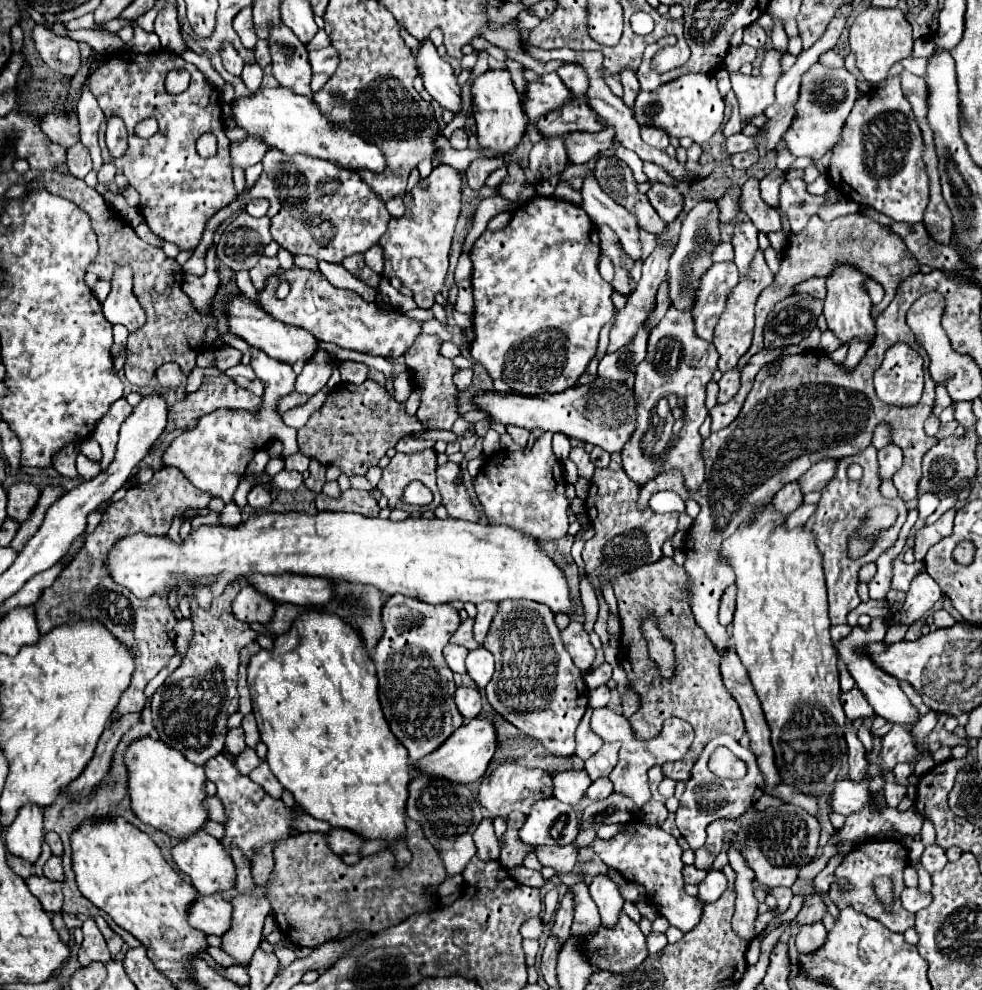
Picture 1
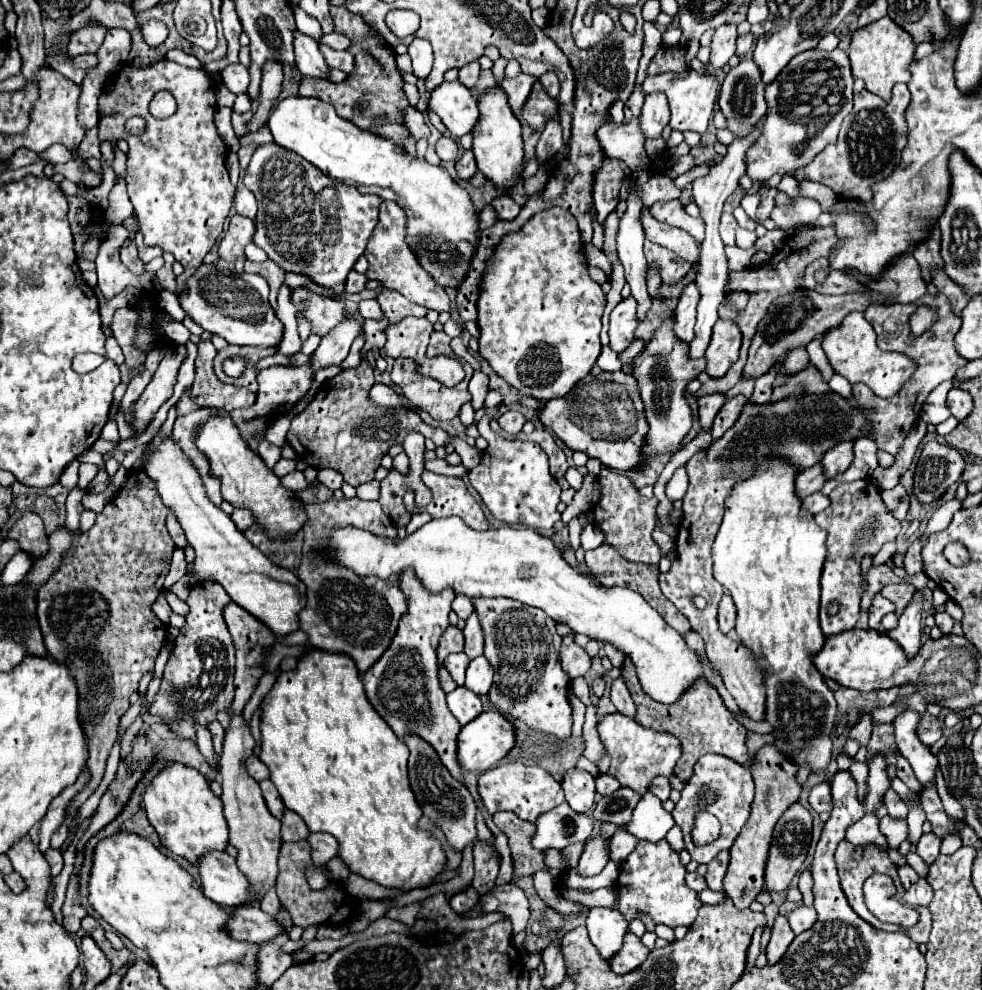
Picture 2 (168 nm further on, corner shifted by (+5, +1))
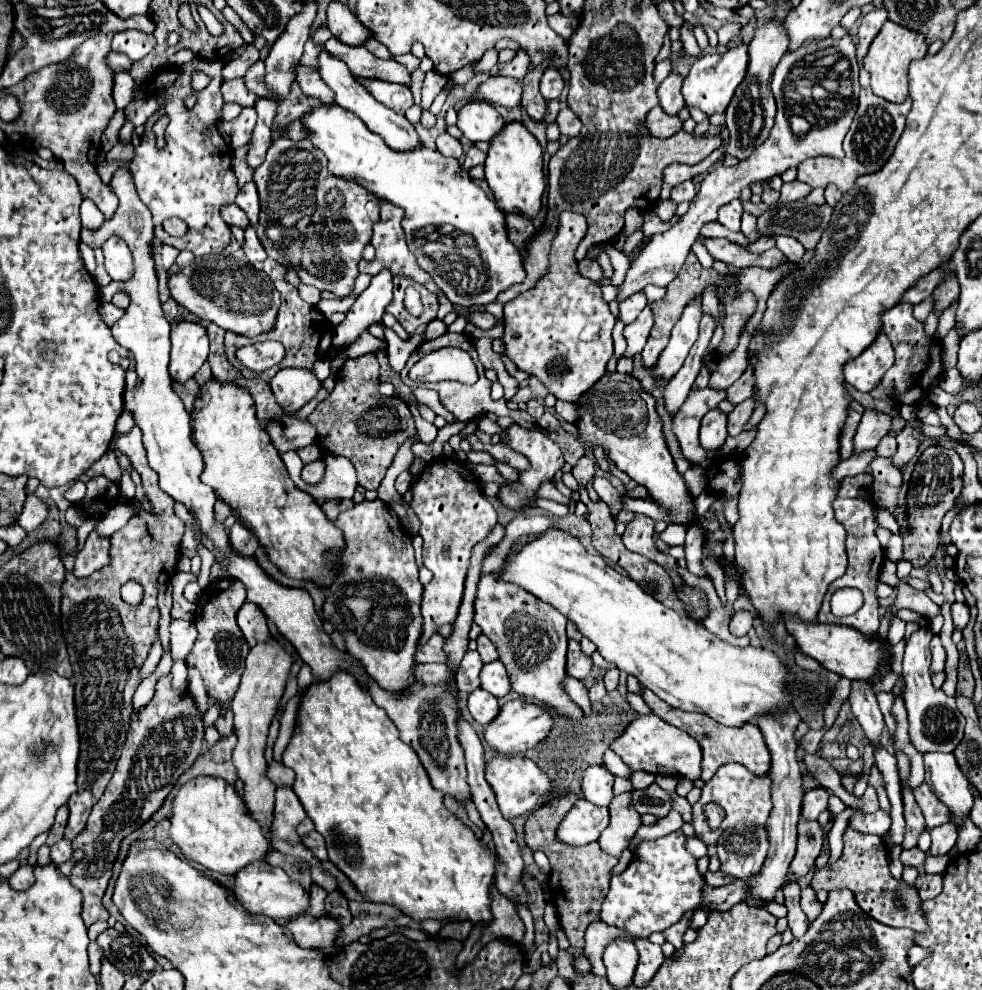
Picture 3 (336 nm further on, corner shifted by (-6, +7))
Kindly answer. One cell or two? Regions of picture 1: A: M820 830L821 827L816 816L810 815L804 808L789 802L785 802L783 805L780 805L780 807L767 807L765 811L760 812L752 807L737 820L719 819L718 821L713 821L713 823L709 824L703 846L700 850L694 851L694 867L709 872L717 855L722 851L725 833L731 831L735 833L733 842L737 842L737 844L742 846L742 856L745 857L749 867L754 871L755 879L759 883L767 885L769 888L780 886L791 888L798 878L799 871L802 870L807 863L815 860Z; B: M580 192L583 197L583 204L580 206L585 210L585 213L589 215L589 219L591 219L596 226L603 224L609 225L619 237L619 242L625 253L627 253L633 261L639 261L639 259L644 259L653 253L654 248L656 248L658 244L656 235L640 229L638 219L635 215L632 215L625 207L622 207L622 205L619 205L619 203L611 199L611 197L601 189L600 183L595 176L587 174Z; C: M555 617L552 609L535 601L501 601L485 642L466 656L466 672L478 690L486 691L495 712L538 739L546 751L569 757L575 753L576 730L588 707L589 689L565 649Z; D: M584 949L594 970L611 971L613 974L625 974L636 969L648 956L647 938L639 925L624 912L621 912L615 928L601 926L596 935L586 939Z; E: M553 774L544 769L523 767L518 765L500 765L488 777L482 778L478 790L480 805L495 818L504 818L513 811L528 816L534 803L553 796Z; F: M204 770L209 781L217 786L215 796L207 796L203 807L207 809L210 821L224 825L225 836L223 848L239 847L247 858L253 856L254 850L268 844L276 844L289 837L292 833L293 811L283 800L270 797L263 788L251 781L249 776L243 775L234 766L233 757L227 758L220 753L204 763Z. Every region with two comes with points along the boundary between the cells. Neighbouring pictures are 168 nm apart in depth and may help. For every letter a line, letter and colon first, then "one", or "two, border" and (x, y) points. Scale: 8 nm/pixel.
A: one
B: two, border (640, 229), (639, 241), (642, 257)
C: two, border (482, 647), (493, 658), (492, 677), (486, 684), (485, 689)
D: one
E: one
F: two, border (216, 795), (224, 808), (226, 818), (224, 825)

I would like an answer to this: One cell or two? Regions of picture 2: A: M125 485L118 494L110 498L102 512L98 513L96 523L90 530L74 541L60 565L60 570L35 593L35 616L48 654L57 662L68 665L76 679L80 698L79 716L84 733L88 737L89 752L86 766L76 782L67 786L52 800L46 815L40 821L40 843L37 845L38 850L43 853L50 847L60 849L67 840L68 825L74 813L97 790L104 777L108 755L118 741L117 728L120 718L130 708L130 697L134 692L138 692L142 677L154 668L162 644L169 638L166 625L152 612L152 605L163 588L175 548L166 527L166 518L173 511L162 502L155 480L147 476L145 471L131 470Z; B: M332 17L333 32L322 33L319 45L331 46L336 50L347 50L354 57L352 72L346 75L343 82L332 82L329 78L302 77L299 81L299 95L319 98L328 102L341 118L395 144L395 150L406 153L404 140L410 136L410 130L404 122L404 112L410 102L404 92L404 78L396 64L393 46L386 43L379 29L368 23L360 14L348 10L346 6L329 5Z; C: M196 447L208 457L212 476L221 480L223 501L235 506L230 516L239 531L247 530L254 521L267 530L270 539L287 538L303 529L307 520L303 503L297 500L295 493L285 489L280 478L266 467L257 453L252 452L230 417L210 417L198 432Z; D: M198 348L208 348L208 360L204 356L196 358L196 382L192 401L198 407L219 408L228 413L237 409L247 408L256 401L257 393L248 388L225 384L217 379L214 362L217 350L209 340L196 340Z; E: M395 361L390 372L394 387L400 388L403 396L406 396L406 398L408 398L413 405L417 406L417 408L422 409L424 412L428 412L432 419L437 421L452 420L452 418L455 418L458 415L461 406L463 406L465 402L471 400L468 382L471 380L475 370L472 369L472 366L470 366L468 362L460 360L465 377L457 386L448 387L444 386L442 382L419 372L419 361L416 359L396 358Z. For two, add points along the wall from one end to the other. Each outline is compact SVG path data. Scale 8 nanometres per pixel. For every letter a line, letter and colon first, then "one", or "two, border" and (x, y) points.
A: two, border (85, 766), (90, 779), (71, 800), (66, 817), (50, 835), (51, 846)
B: two, border (333, 31), (343, 34), (348, 39), (347, 49)
C: two, border (234, 507), (249, 508), (254, 514), (255, 520)
D: one
E: one

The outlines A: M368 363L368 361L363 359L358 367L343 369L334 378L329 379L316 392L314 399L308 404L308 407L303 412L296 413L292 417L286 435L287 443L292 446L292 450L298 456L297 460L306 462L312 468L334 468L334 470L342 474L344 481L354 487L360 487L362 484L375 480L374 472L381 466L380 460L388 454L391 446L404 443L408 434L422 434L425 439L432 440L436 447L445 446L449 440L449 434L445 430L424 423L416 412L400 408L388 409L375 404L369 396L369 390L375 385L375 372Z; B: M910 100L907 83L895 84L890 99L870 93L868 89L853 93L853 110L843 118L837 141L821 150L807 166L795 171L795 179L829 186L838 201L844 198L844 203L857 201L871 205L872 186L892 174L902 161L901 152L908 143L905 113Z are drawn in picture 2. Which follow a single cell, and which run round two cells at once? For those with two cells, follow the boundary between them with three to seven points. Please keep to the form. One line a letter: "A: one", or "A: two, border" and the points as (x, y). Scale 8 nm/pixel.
A: one
B: one

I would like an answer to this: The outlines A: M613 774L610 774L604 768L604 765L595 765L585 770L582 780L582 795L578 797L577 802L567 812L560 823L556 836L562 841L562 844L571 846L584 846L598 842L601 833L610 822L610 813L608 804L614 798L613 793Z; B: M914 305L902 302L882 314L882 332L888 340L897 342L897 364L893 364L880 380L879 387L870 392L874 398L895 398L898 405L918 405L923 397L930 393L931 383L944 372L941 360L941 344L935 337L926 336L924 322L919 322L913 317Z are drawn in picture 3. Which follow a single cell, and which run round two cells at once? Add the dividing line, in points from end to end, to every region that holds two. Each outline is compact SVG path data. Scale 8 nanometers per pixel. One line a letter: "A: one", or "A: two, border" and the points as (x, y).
A: two, border (581, 796), (597, 805), (607, 806)
B: one

